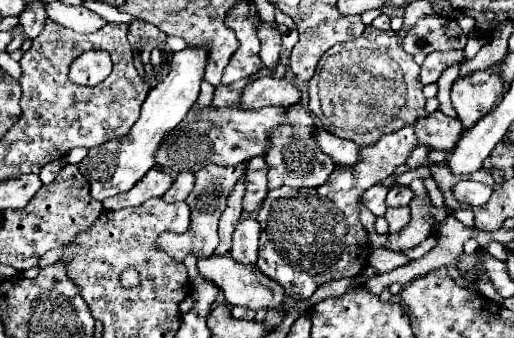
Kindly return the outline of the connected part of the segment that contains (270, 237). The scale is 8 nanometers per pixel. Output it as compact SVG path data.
M409 124L361 148L353 166L337 166L319 188L269 190L257 214L261 224L257 268L279 282L289 296L299 298L311 298L325 282L357 276L367 266L371 252L367 232L359 222L359 198L367 188L387 180L397 166L407 164L411 150L419 144L415 128Z

